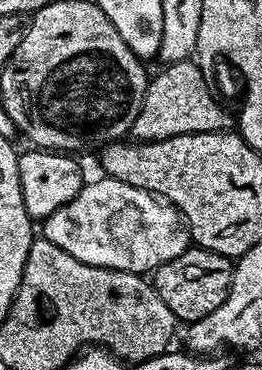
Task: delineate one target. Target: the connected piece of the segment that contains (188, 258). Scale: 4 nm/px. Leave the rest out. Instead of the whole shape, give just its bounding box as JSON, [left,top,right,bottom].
[152,248,234,324]

